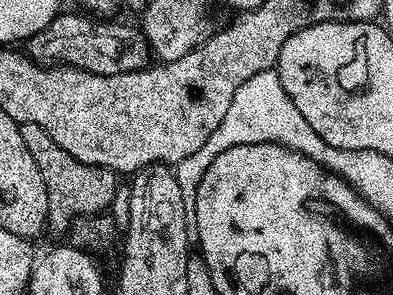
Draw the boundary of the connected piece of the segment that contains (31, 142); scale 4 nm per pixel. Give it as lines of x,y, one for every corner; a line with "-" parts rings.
21,123
20,136
24,139
24,147
32,151
32,159
36,167
40,167
40,175
44,175
44,187
48,191
48,219
49,232
65,234
80,215
105,213
110,208
112,199
120,188
119,174
111,169
96,167
88,163
80,163
68,151
64,151
50,138
44,127
36,127
36,123

